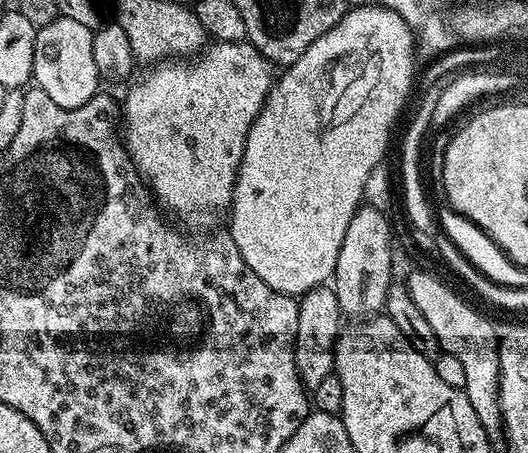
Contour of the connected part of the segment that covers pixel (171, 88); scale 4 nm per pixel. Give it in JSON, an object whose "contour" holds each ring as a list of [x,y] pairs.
{"contour":[[[212,42],[198,58],[168,62],[145,72],[148,73],[129,90],[124,104],[122,100],[122,139],[136,171],[165,209],[176,212],[231,209],[250,126],[258,118],[274,83],[273,65],[250,43]]]}

